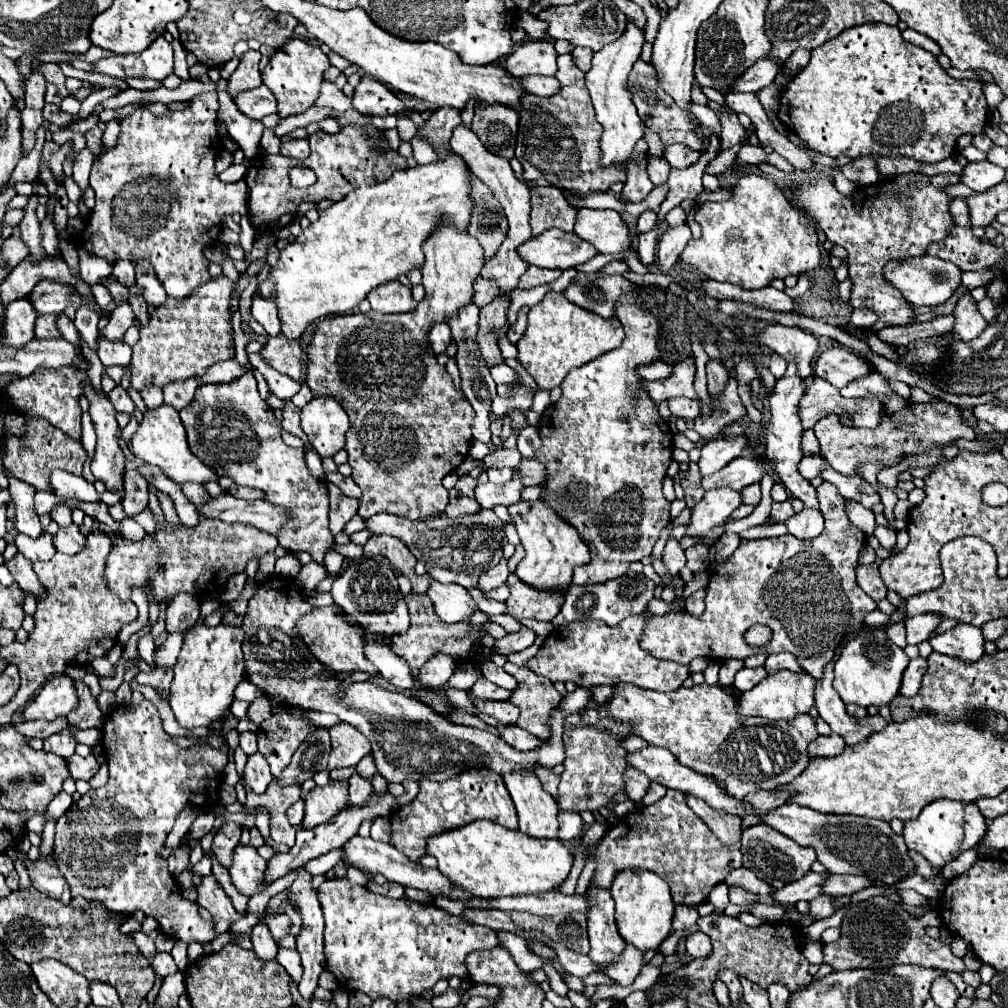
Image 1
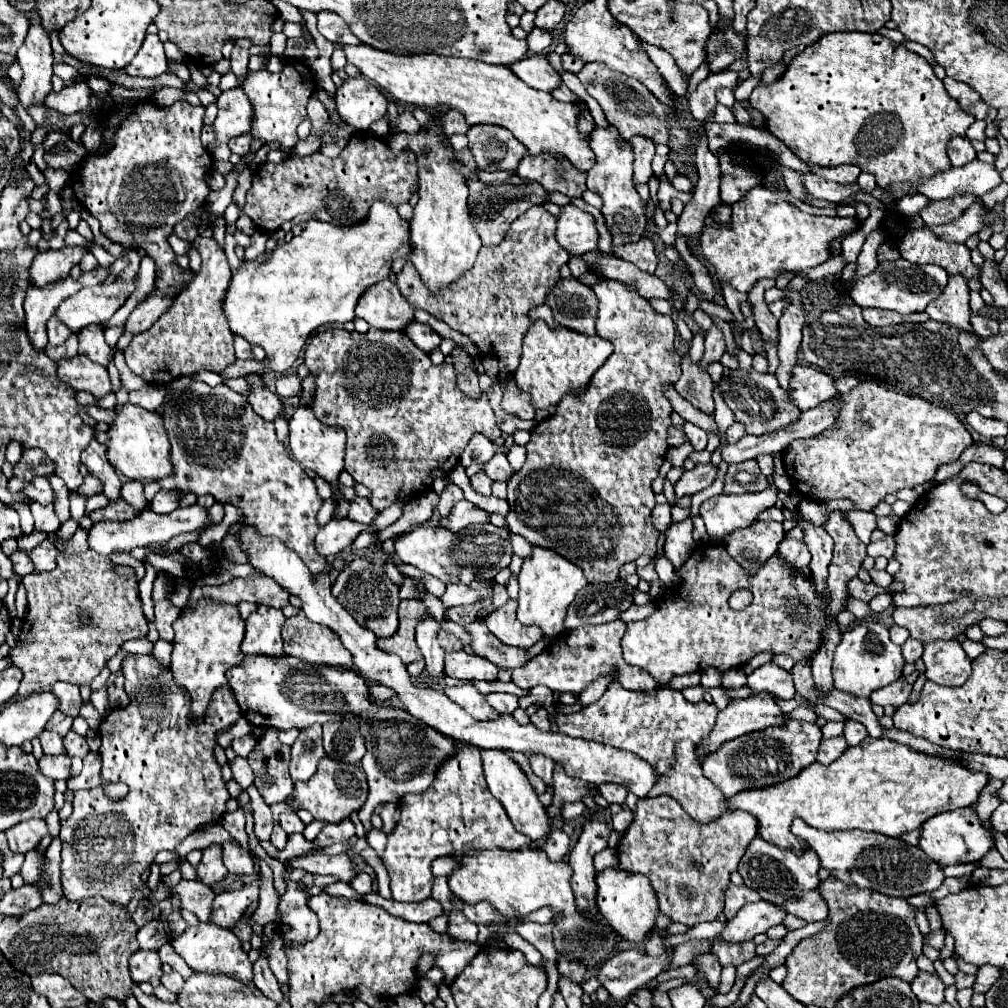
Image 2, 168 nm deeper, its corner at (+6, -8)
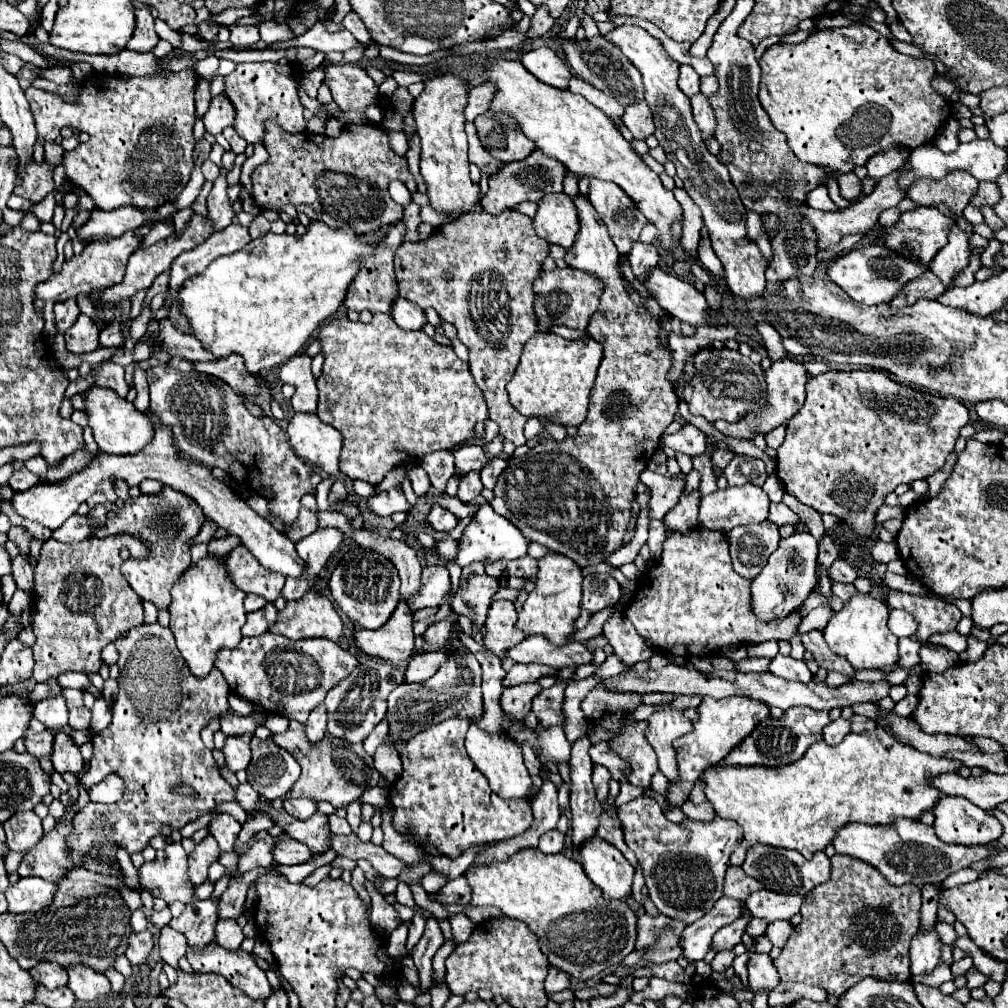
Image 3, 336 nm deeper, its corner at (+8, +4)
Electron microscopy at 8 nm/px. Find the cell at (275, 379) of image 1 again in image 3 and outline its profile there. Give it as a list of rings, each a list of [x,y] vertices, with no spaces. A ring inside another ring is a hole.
[[[168,318],[160,320],[160,336],[156,338],[154,346],[158,350],[166,350],[170,356],[182,356],[192,362],[216,360],[216,356],[210,350],[206,350],[196,336],[174,330],[174,326],[170,324]]]

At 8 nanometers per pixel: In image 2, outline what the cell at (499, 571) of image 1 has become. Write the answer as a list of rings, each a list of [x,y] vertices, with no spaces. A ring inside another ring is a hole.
[[[470,582],[470,584],[446,584],[446,592],[442,594],[440,602],[444,608],[454,608],[454,606],[464,606],[464,604],[474,604],[480,598],[490,598],[492,596],[492,586],[488,582]]]

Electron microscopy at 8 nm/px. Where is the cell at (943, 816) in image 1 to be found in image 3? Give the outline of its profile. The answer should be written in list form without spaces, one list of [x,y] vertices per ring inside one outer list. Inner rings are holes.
[[[944,796],[934,806],[934,830],[946,844],[986,846],[1002,836],[1002,824],[962,796]]]

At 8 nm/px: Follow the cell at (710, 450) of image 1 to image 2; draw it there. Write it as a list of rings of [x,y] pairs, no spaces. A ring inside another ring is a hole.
[[[696,464],[694,470],[686,470],[682,478],[674,484],[674,496],[680,500],[682,496],[692,496],[704,488],[708,488],[716,478],[716,466],[712,464]]]

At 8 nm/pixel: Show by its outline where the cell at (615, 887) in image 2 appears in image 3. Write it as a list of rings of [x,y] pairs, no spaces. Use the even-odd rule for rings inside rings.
[[[594,836],[582,844],[580,862],[586,876],[602,890],[606,900],[630,900],[634,866],[618,848]]]

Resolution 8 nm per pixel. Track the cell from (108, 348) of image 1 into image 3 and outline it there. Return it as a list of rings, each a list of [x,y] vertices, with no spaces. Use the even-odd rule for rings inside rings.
[[[80,314],[78,320],[74,322],[74,326],[70,330],[64,332],[66,338],[66,348],[74,354],[86,354],[98,348],[98,334],[100,330],[94,328],[94,320]]]

